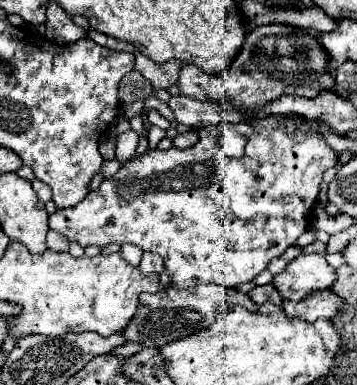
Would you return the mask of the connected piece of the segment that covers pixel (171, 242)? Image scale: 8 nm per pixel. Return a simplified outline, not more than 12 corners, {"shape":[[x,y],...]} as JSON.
{"shape":[[219,127],[145,151],[49,227],[237,287],[309,231],[337,153]]}

